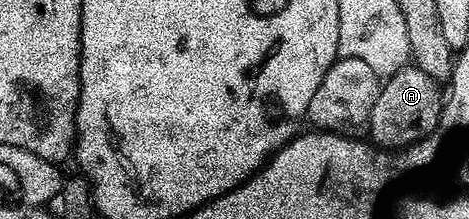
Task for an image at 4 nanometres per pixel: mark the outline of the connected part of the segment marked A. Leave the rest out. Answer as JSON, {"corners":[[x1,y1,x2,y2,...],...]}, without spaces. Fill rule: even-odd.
{"corners":[[405,66,399,68,393,76,387,77,381,83,378,102,374,102,374,110,370,110,370,118,366,125,366,132,369,132,371,143,381,148,401,148,405,144,412,144,421,136,427,135,435,130,440,123,440,109,442,107,441,85,430,74,426,74,421,68]]}

